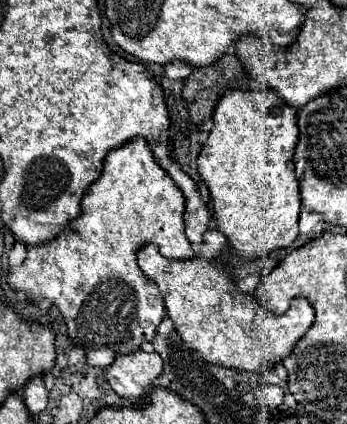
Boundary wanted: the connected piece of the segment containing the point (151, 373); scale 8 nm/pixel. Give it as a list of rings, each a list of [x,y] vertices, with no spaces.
[[[136,351],[130,355],[120,355],[110,367],[104,369],[104,375],[120,397],[136,403],[146,399],[148,387],[152,387],[154,379],[158,379],[162,371],[164,365],[158,353]]]

